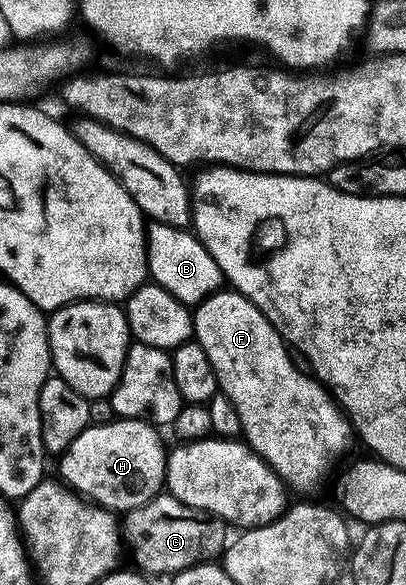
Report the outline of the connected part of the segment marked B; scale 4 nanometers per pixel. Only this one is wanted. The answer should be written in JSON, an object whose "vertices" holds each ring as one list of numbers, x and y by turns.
{"vertices":[[151,221,146,235,146,269,153,285,163,286,185,306,195,307,223,289,222,270,204,244,189,229]]}

